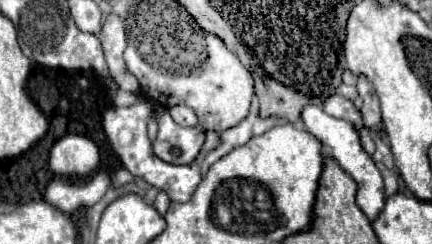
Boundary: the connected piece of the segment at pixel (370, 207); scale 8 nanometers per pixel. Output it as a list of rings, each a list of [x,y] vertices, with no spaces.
[[[314,104],[304,106],[300,118],[304,122],[304,130],[308,130],[316,138],[320,138],[326,144],[328,154],[340,164],[340,168],[358,182],[358,198],[356,198],[356,202],[358,202],[360,210],[368,216],[368,220],[374,220],[380,214],[382,206],[384,206],[384,180],[382,180],[382,174],[378,172],[374,160],[370,158],[370,154],[366,154],[366,150],[362,148],[358,128],[354,124],[350,124],[348,120],[328,116],[320,106],[314,106]]]

